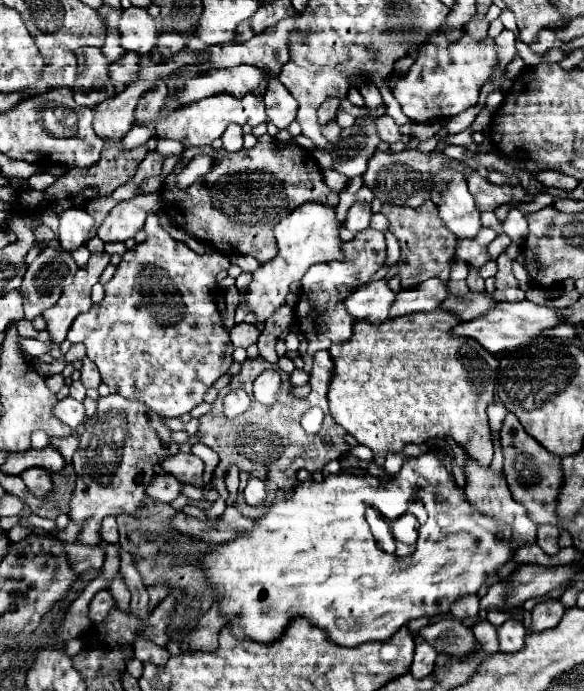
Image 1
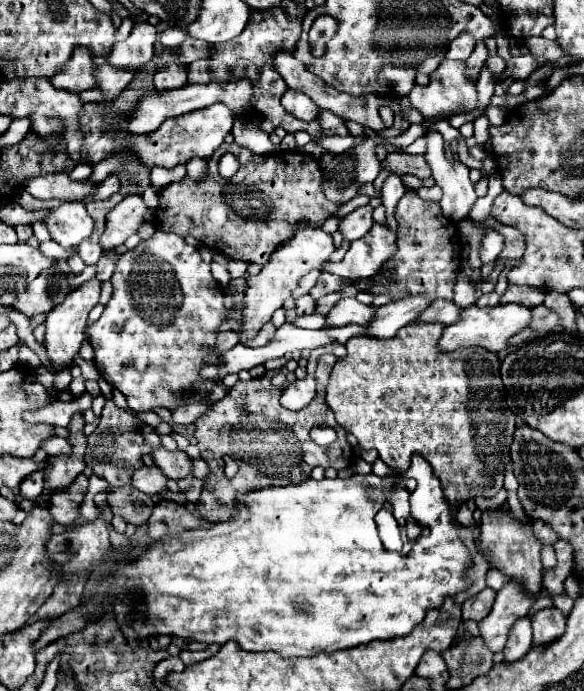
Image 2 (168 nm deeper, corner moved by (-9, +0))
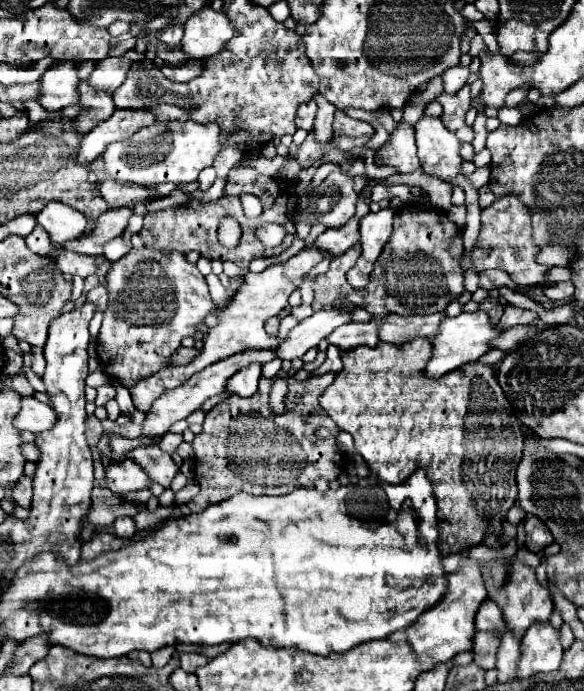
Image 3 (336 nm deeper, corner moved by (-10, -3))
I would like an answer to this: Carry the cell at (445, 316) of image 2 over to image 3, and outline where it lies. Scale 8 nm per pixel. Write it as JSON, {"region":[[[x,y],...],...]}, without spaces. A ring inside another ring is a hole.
{"region":[[[435,312],[427,316],[415,314],[407,318],[399,314],[389,314],[387,322],[383,322],[383,326],[379,328],[379,338],[391,344],[403,344],[419,336],[433,338],[439,332],[439,324],[443,322],[443,318],[445,318],[443,312]]]}

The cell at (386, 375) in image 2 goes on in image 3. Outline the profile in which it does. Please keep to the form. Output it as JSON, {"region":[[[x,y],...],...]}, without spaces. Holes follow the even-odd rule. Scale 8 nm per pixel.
{"region":[[[415,338],[411,342],[405,344],[387,344],[387,342],[379,342],[375,348],[369,346],[359,346],[353,350],[347,350],[341,354],[343,360],[343,370],[335,376],[335,382],[321,394],[319,404],[321,408],[329,414],[329,418],[345,432],[349,432],[355,440],[355,448],[357,452],[365,458],[367,466],[371,470],[375,470],[379,474],[381,480],[389,482],[389,484],[401,484],[405,482],[417,468],[423,468],[427,472],[427,478],[433,484],[433,494],[437,500],[437,508],[439,508],[439,548],[441,554],[455,554],[459,550],[465,550],[473,544],[483,542],[485,534],[501,534],[501,522],[507,516],[507,510],[513,506],[515,498],[517,498],[517,484],[515,484],[515,468],[517,462],[521,458],[521,450],[523,450],[523,430],[521,430],[521,422],[519,418],[515,418],[511,406],[507,406],[507,398],[499,386],[495,370],[486,364],[478,361],[465,364],[457,370],[448,372],[441,378],[433,379],[425,376],[425,364],[431,358],[431,340],[427,338]],[[375,402],[381,402],[381,410],[375,412]]]}

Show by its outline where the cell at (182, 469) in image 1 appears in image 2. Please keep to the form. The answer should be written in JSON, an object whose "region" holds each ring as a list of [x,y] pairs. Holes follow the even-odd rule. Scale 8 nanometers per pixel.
{"region":[[[158,447],[150,453],[150,457],[168,479],[184,479],[192,469],[192,461],[184,455],[184,451],[178,451],[178,449],[166,451],[166,449]]]}

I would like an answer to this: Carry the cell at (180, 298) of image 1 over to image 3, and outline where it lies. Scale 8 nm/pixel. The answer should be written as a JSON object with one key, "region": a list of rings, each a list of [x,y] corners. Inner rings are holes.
{"region":[[[133,248],[129,254],[111,264],[111,270],[107,274],[107,290],[109,306],[103,316],[101,336],[97,338],[97,358],[101,360],[103,370],[125,388],[133,388],[139,380],[171,366],[173,354],[177,352],[177,348],[181,348],[181,340],[185,336],[195,336],[205,316],[215,312],[215,304],[209,296],[205,278],[197,270],[197,266],[187,262],[185,254],[177,250],[159,252],[151,248]]]}

